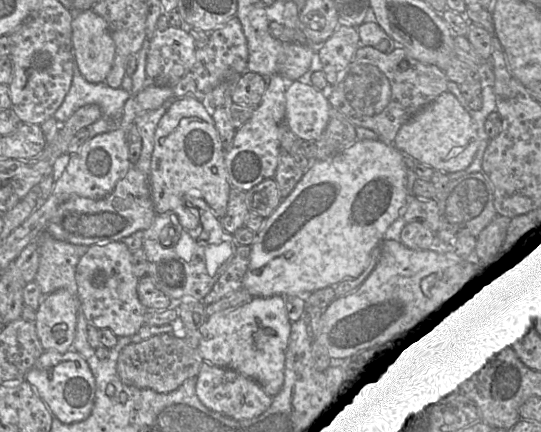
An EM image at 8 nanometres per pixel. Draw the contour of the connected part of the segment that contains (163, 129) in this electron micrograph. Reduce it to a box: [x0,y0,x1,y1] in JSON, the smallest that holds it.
[149,96,231,222]

